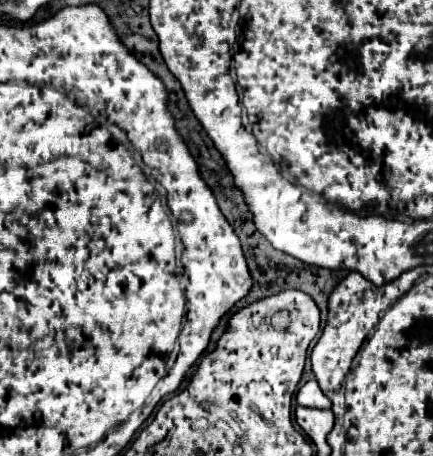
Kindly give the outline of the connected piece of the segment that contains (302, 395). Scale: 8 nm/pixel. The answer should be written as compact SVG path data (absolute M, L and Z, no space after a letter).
M316 380L306 382L300 392L298 392L298 404L300 406L308 406L308 408L330 408L330 400L326 398L326 394L320 390Z

